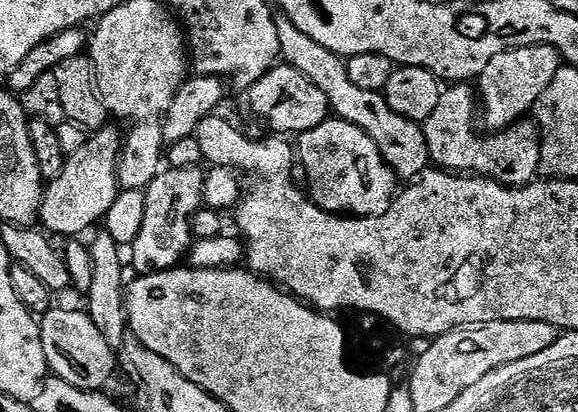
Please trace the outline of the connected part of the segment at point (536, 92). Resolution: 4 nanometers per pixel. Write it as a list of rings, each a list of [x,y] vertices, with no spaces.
[[[527,46],[526,48],[514,48],[513,50],[507,50],[502,52],[502,56],[494,56],[494,60],[490,60],[490,64],[486,64],[486,68],[481,72],[478,85],[478,102],[482,107],[482,114],[484,110],[484,122],[488,125],[487,129],[492,132],[499,132],[501,130],[507,130],[509,126],[515,126],[517,122],[521,121],[525,116],[531,115],[536,108],[536,101],[538,96],[542,96],[542,92],[546,92],[546,88],[550,88],[550,80],[554,80],[554,76],[558,76],[560,67],[562,65],[562,59],[560,53],[558,53],[552,46]]]

